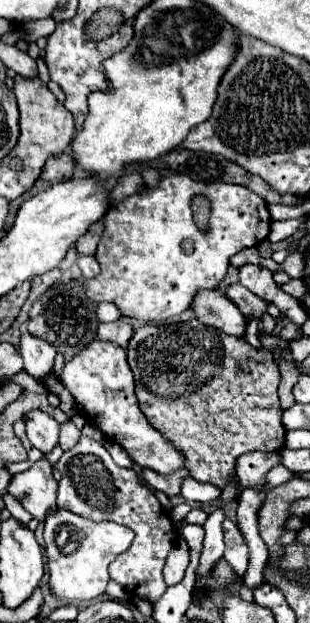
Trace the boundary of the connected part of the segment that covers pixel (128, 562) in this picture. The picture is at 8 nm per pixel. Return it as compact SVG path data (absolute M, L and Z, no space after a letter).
M82 437L76 447L66 451L56 469L62 473L62 481L58 483L60 509L68 509L90 521L114 521L136 533L130 549L110 563L110 579L138 599L148 599L150 603L158 601L166 591L162 567L170 549L178 543L180 533L172 527L170 515L158 503L152 489L140 479L138 471L118 467L106 447L88 437Z

